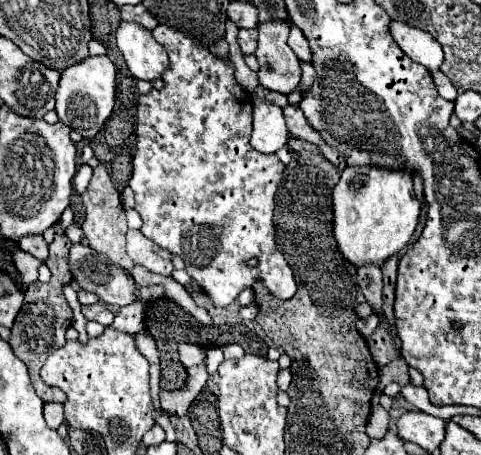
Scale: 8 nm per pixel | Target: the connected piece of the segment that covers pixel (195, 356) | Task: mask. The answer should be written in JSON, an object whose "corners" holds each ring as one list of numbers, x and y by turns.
{"corners":[[180,343,178,345,178,355,180,355,180,363,186,369,204,361,204,353,200,351,198,345,192,345,192,343]]}

